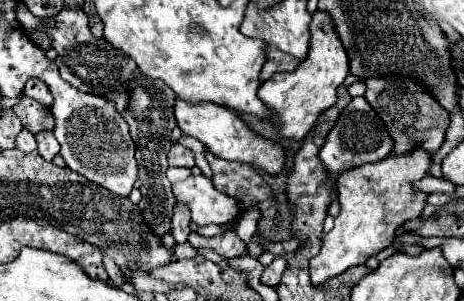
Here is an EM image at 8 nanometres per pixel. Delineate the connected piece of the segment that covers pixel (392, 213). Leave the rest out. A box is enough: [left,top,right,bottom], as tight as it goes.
[310,147,432,285]

